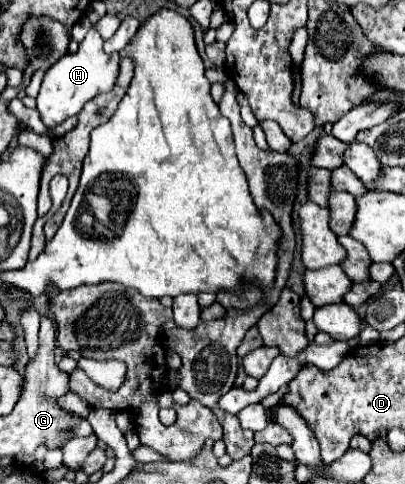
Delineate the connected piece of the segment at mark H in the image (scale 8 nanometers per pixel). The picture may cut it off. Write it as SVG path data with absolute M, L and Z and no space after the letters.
M90 29L80 43L80 49L74 55L64 55L58 63L54 63L42 81L40 93L38 93L38 111L42 115L42 121L46 127L54 127L62 123L70 115L78 115L78 111L94 99L100 93L106 93L114 87L118 79L118 67L120 67L120 55L106 55L104 49L104 39L96 33L96 29Z

